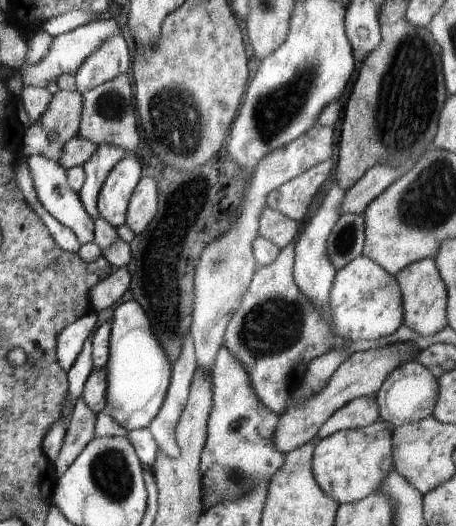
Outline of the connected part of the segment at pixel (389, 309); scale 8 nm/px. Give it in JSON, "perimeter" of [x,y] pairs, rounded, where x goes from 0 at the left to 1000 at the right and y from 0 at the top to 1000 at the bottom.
{"perimeter":[[[796,485],[737,513],[724,549],[728,622],[761,646],[836,644],[862,637],[886,614],[882,568],[868,525]]]}

